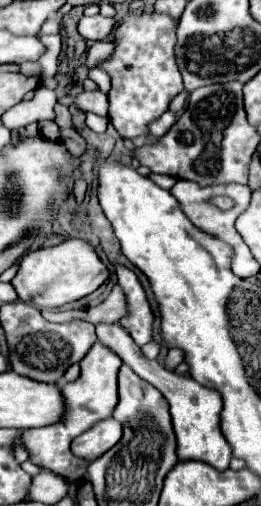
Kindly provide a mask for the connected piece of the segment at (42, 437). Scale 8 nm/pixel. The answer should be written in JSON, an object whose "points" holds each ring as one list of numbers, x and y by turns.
{"points":[[96,342,90,352,82,358,80,362,82,372,74,382,66,382,62,384,62,394,64,394,64,406,68,406,68,410,64,412,64,418,60,418,60,422,46,426,46,428,32,428,32,430,24,430,20,440,22,446,28,450,30,454,30,462,50,470,54,474,60,474,66,478,66,482,74,484,74,482,82,482,86,476,86,468,88,462,74,456,70,450,70,442,80,436,86,428,94,426,96,422,108,418,112,414,112,410,116,408,118,402,118,388,116,388,116,374,118,368,122,366,122,360,108,350,106,346,102,346,100,342]]}

